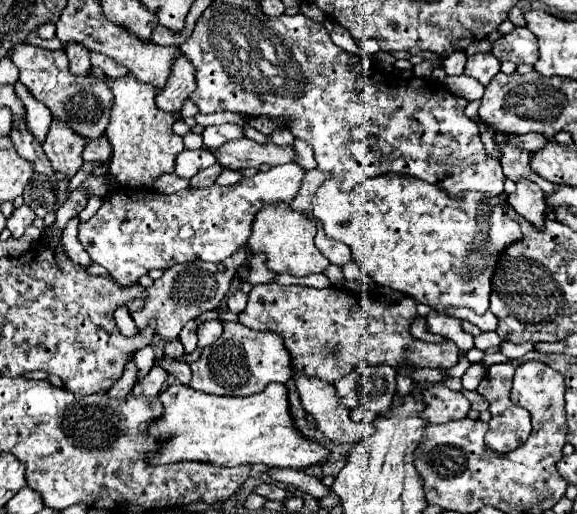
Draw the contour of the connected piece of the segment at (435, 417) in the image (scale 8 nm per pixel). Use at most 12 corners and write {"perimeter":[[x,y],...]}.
{"perimeter":[[441,382],[423,390],[431,424],[461,420],[469,400]]}

